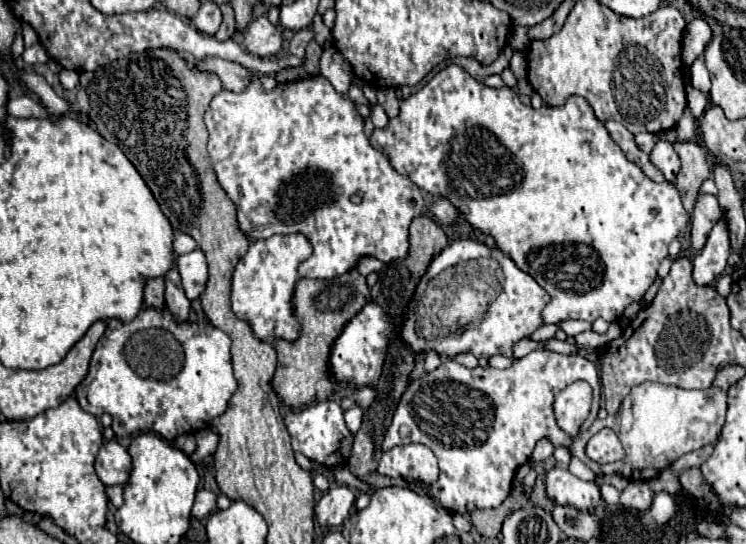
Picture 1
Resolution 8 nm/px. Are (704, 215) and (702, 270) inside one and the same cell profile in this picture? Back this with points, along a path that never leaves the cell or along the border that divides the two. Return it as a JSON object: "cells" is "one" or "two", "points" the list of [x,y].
{"cells":"two","points":[[695,252],[699,252],[705,246],[705,243],[707,242],[707,237],[709,236],[711,229],[713,229],[713,227],[722,218]]}

